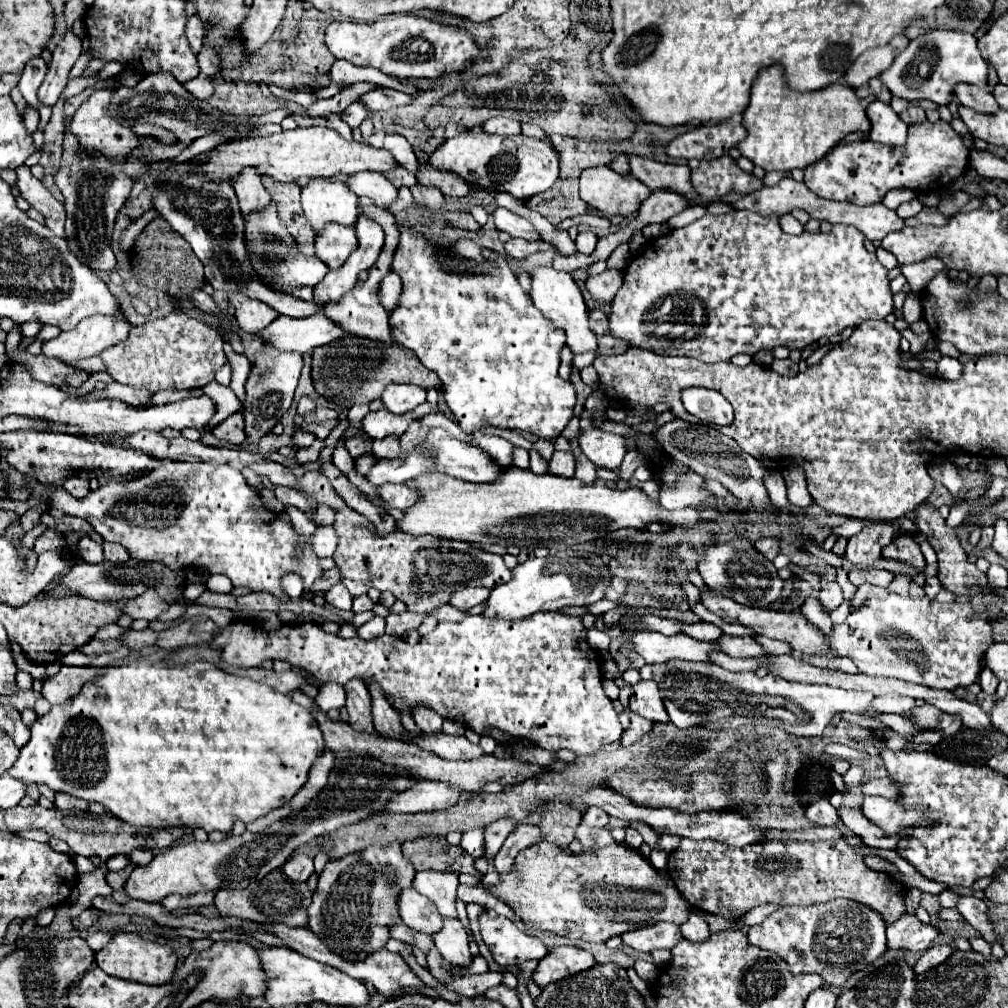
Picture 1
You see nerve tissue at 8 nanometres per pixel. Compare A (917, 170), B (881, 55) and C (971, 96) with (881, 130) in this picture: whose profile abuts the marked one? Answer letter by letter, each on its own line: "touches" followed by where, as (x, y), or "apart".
A: touches (890, 145)
B: apart
C: apart

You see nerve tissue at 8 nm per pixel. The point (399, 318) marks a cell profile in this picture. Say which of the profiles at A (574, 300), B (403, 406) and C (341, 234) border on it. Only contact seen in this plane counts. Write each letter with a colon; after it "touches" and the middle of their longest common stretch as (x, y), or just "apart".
A: touches (548, 318)
B: apart
C: apart

